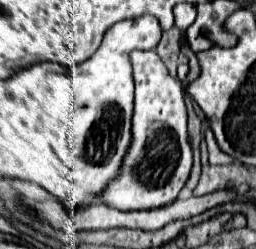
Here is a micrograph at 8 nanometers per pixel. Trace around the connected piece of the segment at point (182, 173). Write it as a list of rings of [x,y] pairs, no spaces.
[[[133,50],[131,64],[135,78],[131,142],[119,174],[101,190],[99,200],[119,210],[149,210],[177,198],[191,172],[193,154],[187,140],[187,110],[181,84],[169,76],[155,50]]]

